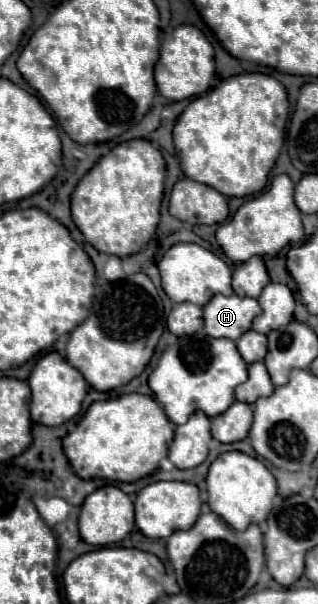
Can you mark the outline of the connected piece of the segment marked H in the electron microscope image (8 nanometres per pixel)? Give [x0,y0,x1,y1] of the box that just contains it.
[204,294,262,342]

